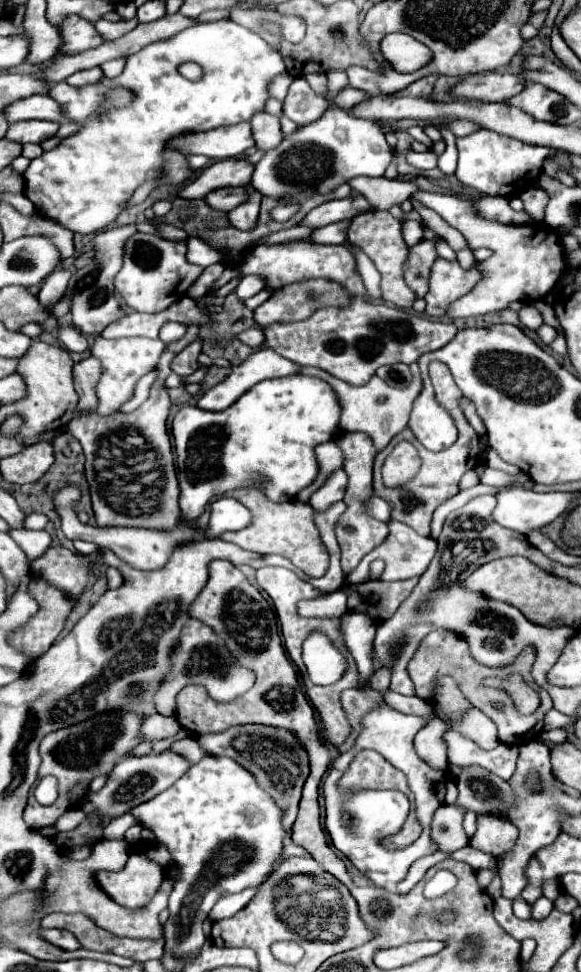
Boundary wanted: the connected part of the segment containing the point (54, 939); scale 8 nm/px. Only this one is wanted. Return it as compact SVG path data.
M40 930L42 938L46 938L46 942L64 948L64 950L76 950L80 948L80 942L74 938L74 934L66 932L66 930Z

